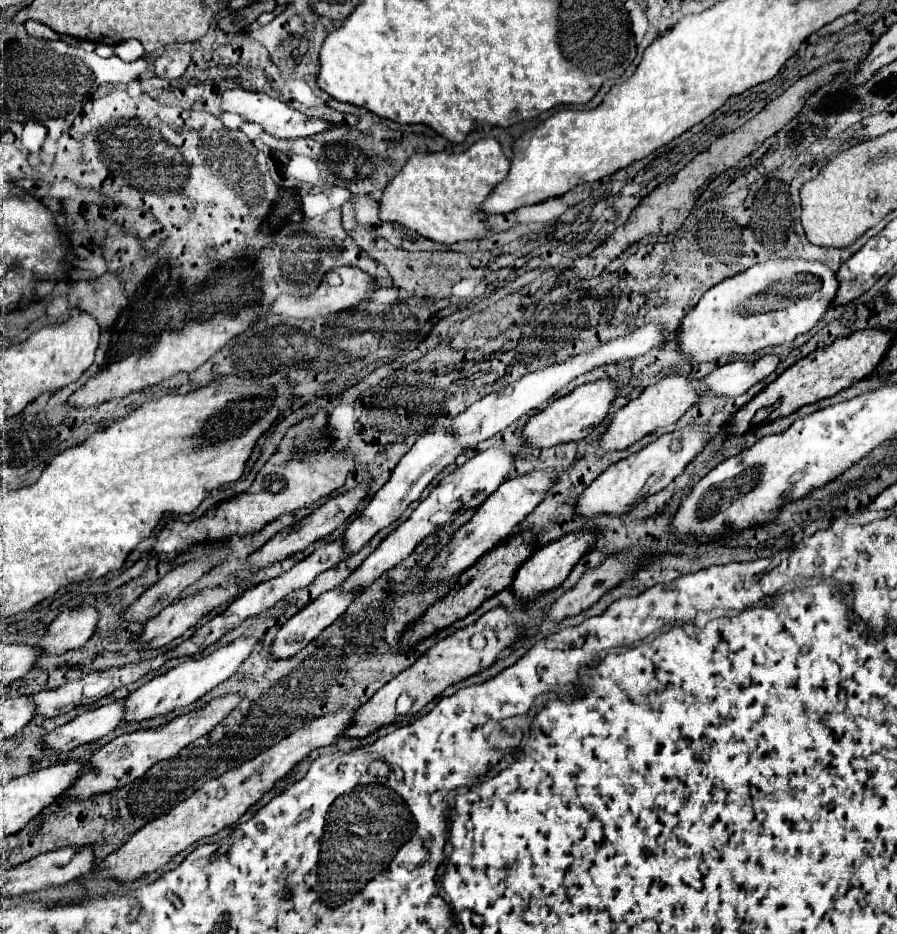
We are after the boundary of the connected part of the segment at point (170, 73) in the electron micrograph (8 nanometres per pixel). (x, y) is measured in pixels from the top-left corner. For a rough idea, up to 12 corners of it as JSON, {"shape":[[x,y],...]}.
{"shape":[[176,45],[154,59],[154,73],[180,77],[190,65],[190,53]]}

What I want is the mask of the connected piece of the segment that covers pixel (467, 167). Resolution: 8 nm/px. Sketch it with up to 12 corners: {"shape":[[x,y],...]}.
{"shape":[[494,137],[414,153],[380,217],[440,243],[478,239],[510,161]]}

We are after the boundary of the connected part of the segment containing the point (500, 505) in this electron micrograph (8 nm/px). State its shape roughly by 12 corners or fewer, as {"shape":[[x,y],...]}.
{"shape":[[558,471],[506,479],[440,551],[428,583],[464,573],[534,511]]}

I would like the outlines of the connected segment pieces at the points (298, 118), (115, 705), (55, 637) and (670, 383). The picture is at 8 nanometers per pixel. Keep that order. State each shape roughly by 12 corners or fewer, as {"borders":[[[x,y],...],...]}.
{"borders":[[[226,91],[222,109],[280,139],[318,135],[330,121],[306,117],[280,99]],[[126,699],[90,709],[42,741],[62,755],[114,731]],[[92,605],[66,609],[40,641],[46,653],[78,649],[94,635]],[[690,375],[664,377],[610,419],[600,453],[626,449],[698,401]]]}

